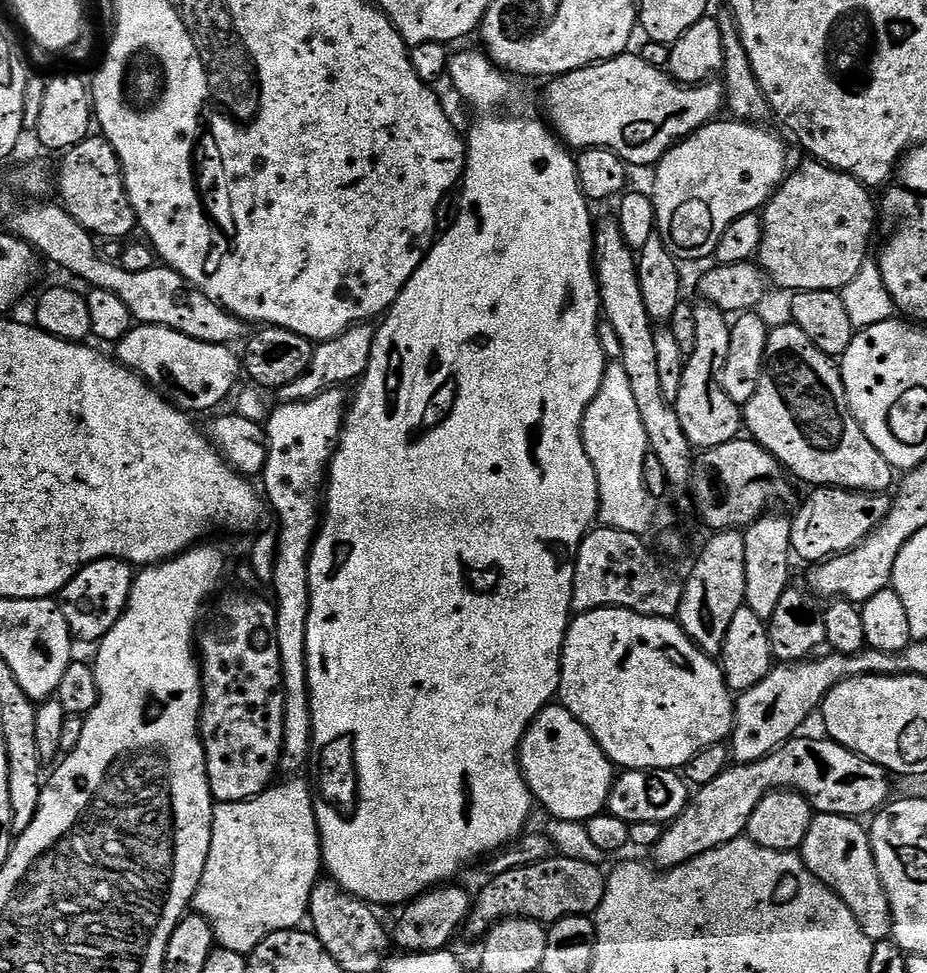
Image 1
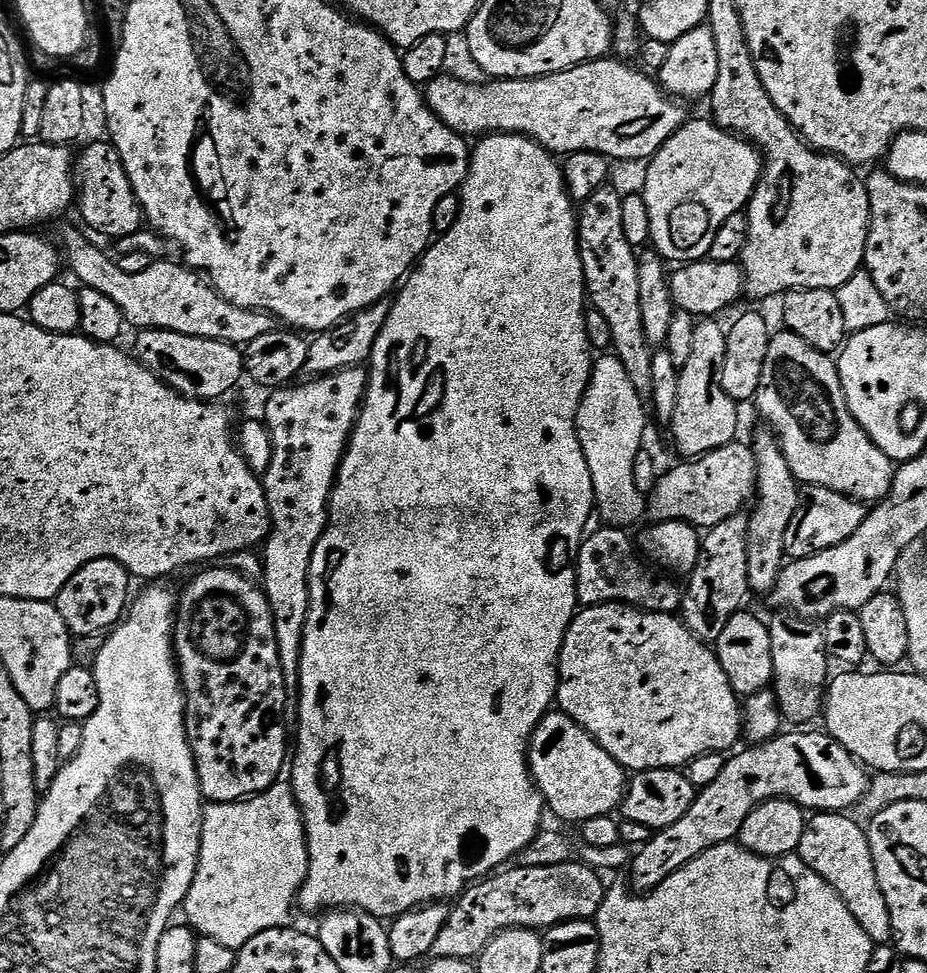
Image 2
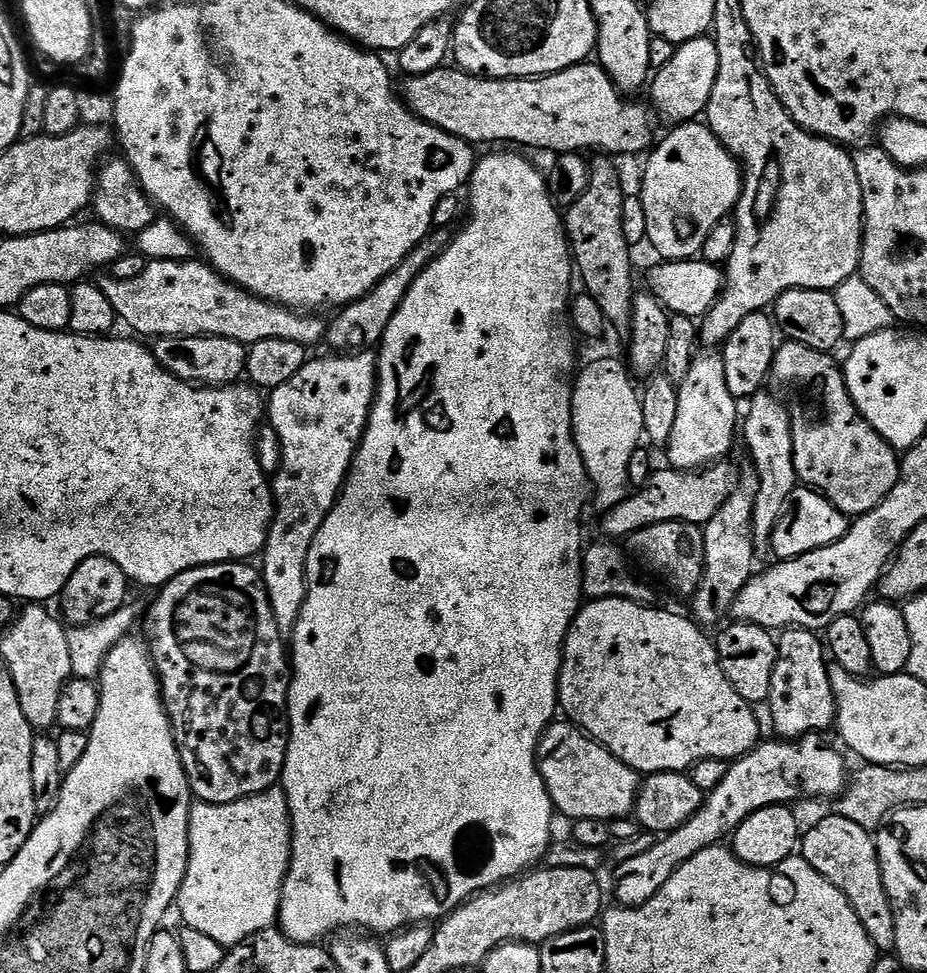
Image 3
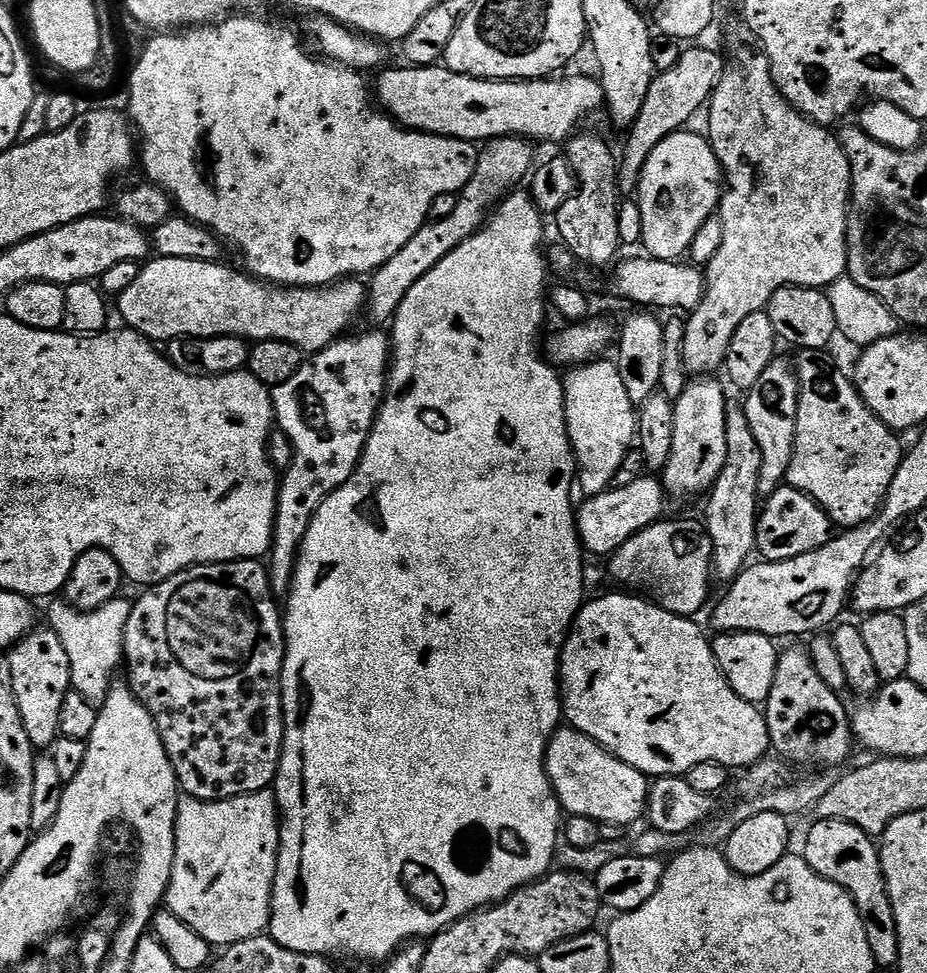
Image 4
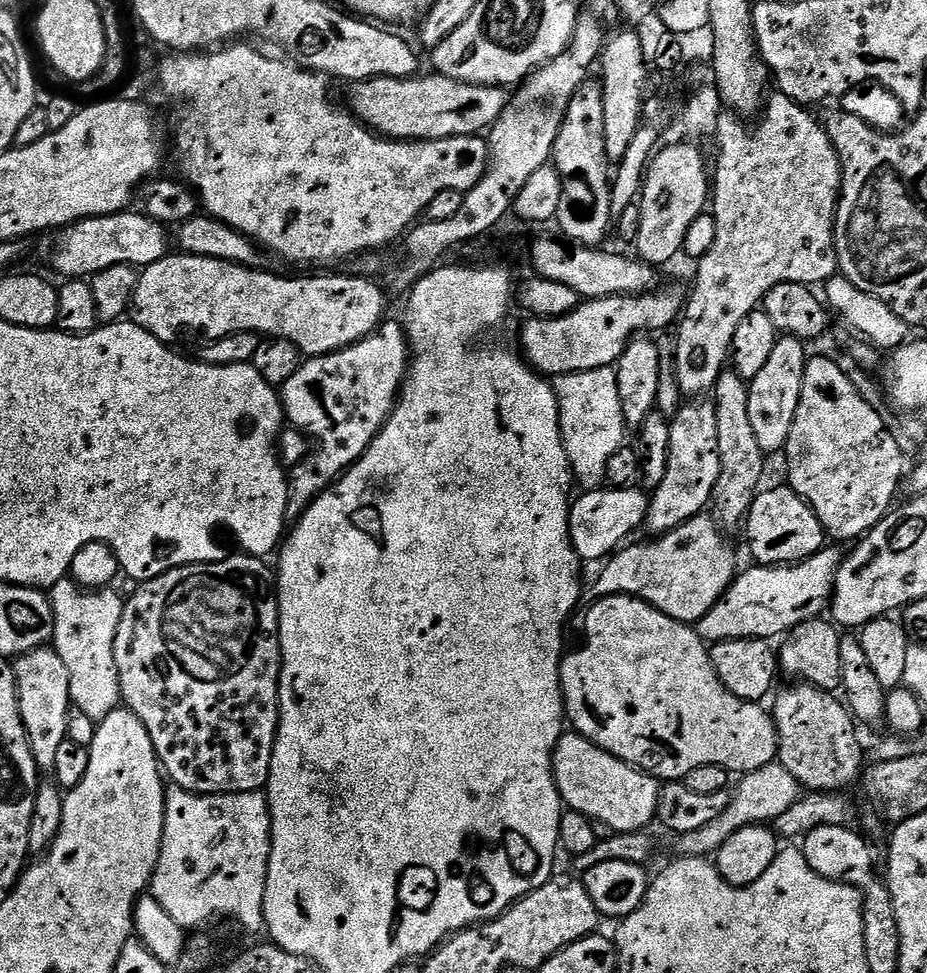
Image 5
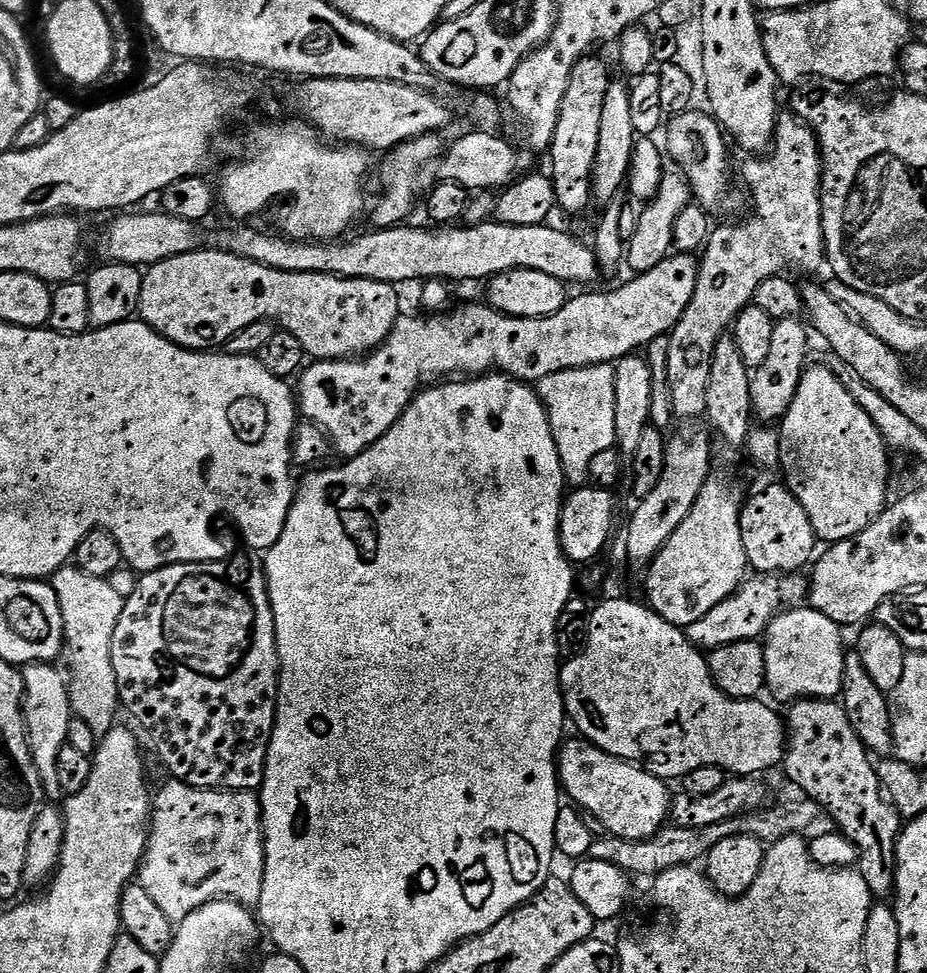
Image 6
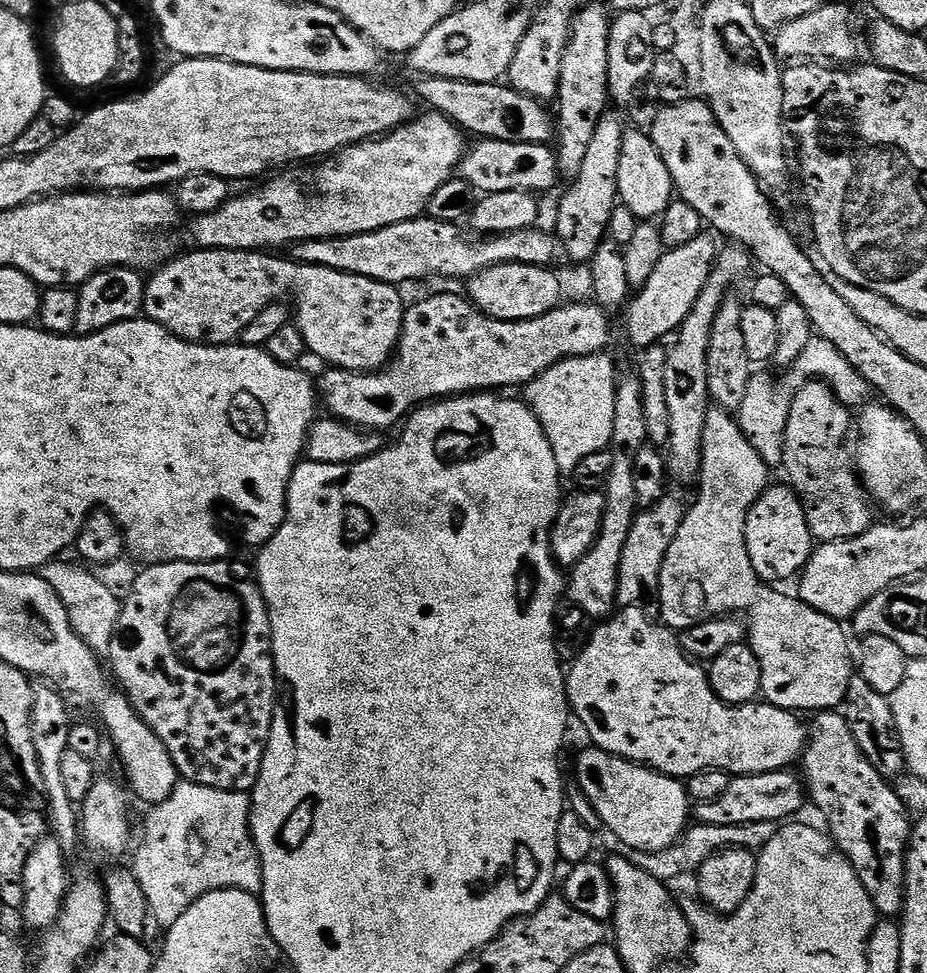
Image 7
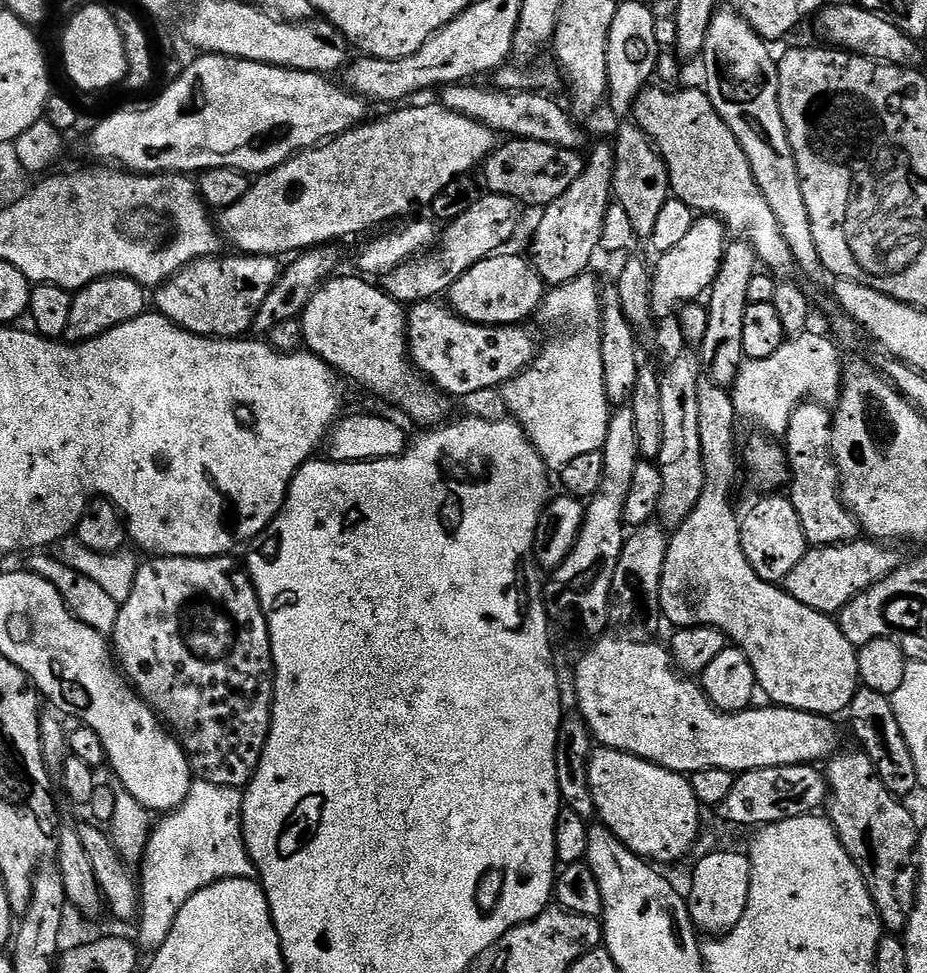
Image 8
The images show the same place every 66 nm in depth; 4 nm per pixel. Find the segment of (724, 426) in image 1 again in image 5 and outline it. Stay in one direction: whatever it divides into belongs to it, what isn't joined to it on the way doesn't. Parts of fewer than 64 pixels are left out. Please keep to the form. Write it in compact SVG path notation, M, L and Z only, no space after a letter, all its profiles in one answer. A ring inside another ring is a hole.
M700 398L695 402L688 402L681 407L680 411L670 420L670 458L666 462L666 478L662 478L662 482L651 493L648 501L648 518L646 521L646 528L650 531L656 532L652 534L663 534L671 530L671 528L677 528L685 524L690 518L701 515L712 503L712 491L714 486L718 482L718 474L720 473L720 451L718 450L718 418L716 417L716 406L711 399Z

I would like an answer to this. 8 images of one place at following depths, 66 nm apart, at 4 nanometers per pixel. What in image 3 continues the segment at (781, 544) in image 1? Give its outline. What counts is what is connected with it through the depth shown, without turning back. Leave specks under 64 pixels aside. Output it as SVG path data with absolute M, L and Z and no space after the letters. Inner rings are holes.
M761 390L748 402L746 420L742 422L742 438L750 456L749 461L755 466L758 474L758 496L754 504L752 519L752 540L758 552L767 551L771 547L774 526L784 512L793 490L798 486L796 467L793 462L793 430L791 411L787 405L778 402L777 398Z

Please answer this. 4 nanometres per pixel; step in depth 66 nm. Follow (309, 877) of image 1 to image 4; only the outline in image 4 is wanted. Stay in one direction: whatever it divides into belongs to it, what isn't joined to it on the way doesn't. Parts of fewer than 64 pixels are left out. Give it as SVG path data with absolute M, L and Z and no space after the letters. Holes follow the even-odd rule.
M272 790L251 792L245 796L235 796L225 800L199 800L193 796L185 795L178 802L178 814L176 815L176 845L174 846L174 866L168 883L168 895L166 897L167 911L173 912L186 926L190 926L202 938L206 938L213 946L227 946L237 944L246 938L265 935L272 923L272 887L276 877L276 863L280 853L280 807L276 805L276 793Z

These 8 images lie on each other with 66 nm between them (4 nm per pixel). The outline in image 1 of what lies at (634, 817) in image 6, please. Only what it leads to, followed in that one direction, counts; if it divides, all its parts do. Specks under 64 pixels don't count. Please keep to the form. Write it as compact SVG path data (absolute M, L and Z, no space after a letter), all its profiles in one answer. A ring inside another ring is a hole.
M562 706L543 708L534 718L527 734L524 735L524 741L520 743L520 770L524 773L524 781L538 801L539 807L541 804L549 812L549 817L587 822L607 809L614 779L614 765L600 749L595 738L589 734L588 728L582 726L582 722L578 722L574 714L570 714L570 710Z

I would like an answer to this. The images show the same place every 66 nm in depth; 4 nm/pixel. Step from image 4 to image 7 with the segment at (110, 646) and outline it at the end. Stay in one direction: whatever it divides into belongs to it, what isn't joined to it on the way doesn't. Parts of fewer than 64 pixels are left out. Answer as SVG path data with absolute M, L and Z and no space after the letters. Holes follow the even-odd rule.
M57 558L45 564L40 575L58 594L60 601L66 606L72 628L97 654L107 653L112 641L117 620L120 617L120 598L97 578L95 571L77 561L68 562L65 558Z

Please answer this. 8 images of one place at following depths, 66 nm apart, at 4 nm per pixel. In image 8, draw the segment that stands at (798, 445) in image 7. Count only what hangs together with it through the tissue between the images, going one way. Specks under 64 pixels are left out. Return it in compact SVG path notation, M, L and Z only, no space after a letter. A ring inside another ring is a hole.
M799 404L790 418L786 437L786 455L792 484L790 499L794 510L798 510L798 522L802 522L802 530L809 545L818 548L851 544L862 532L860 523L848 511L840 494L836 461L832 459L832 418L833 413L823 404Z

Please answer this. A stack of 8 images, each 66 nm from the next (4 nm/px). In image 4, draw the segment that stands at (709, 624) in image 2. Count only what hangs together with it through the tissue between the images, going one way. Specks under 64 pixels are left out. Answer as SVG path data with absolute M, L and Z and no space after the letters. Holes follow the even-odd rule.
M729 403L726 418L726 466L722 466L722 474L718 474L707 495L708 505L702 517L712 543L712 571L715 579L723 582L735 580L749 563L748 555L756 552L756 518L762 504L759 490L761 469L762 455L750 431L744 409L739 403Z

